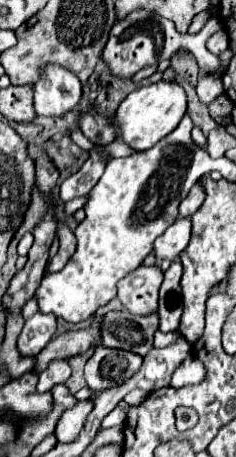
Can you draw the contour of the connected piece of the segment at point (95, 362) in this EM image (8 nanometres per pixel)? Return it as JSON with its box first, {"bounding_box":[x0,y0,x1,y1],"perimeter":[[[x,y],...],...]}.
{"bounding_box":[85,345,143,393],"perimeter":[[[97,345],[85,365],[87,387],[95,393],[117,387],[131,379],[143,365],[143,357],[123,349],[107,349]]]}

